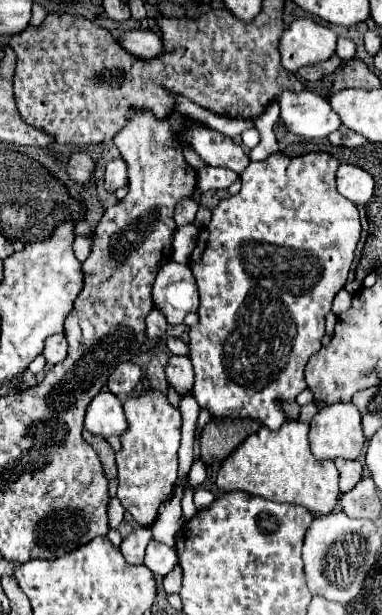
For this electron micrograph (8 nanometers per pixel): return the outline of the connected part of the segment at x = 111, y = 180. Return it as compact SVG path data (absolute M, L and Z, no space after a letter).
M114 159L114 161L110 161L108 167L106 167L104 177L106 177L106 189L108 189L108 191L116 191L118 187L126 185L126 183L128 183L126 161L122 161L122 159Z

